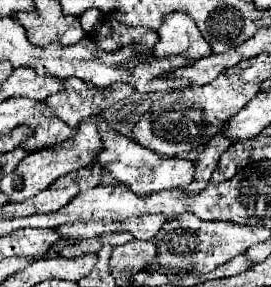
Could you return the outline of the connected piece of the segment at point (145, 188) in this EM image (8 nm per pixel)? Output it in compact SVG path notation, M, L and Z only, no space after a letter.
M107 114L93 116L93 120L101 120L101 140L105 140L105 152L101 152L101 156L97 156L97 160L93 160L93 162L101 164L101 168L105 168L115 180L129 186L137 196L149 196L149 194L161 192L161 190L185 188L187 184L193 182L193 176L195 176L193 160L163 158L161 154L139 146L137 142L133 142L131 138L123 136L119 130L115 130L109 124Z

